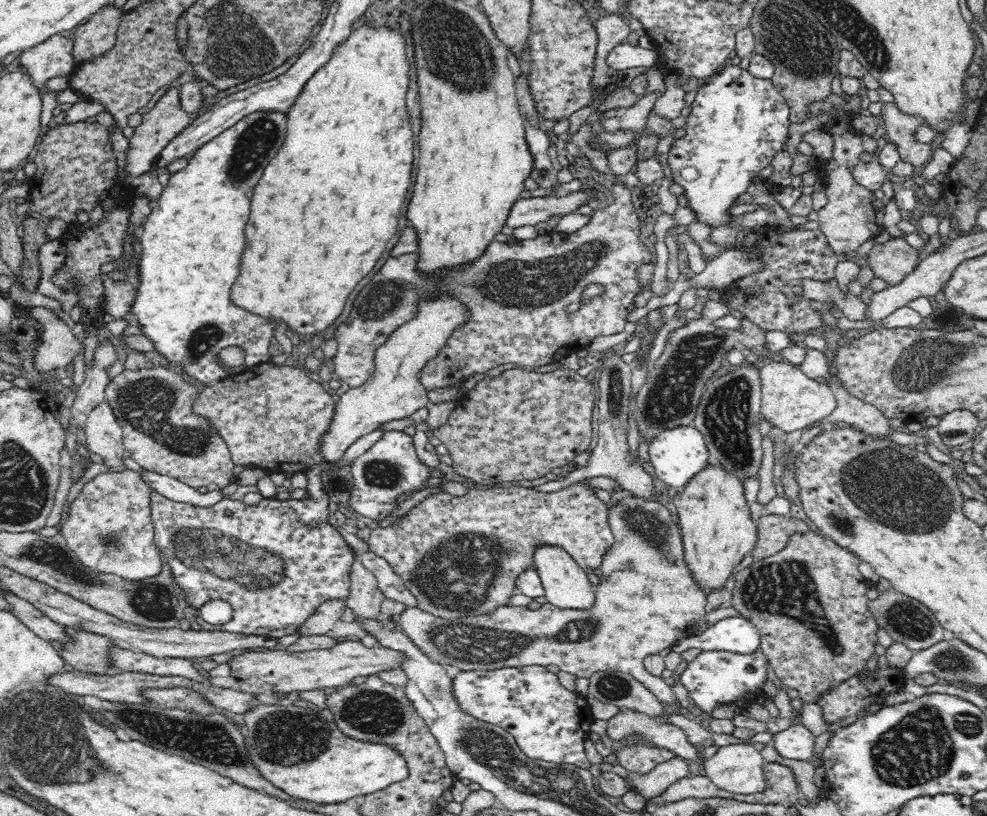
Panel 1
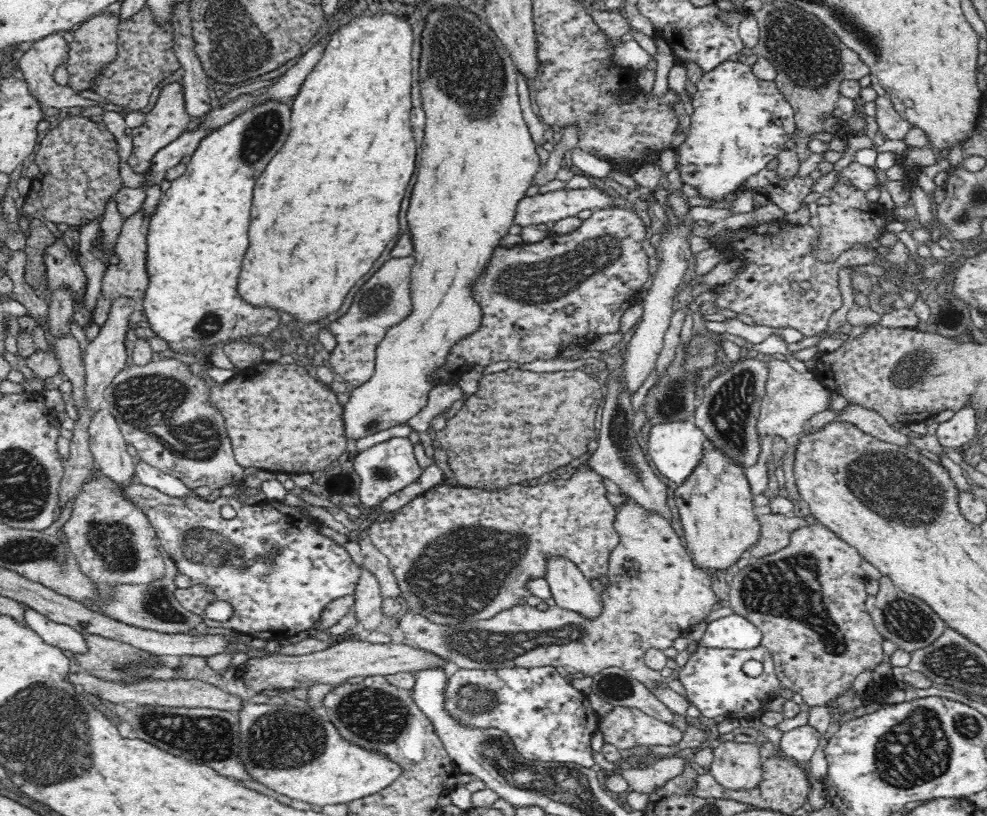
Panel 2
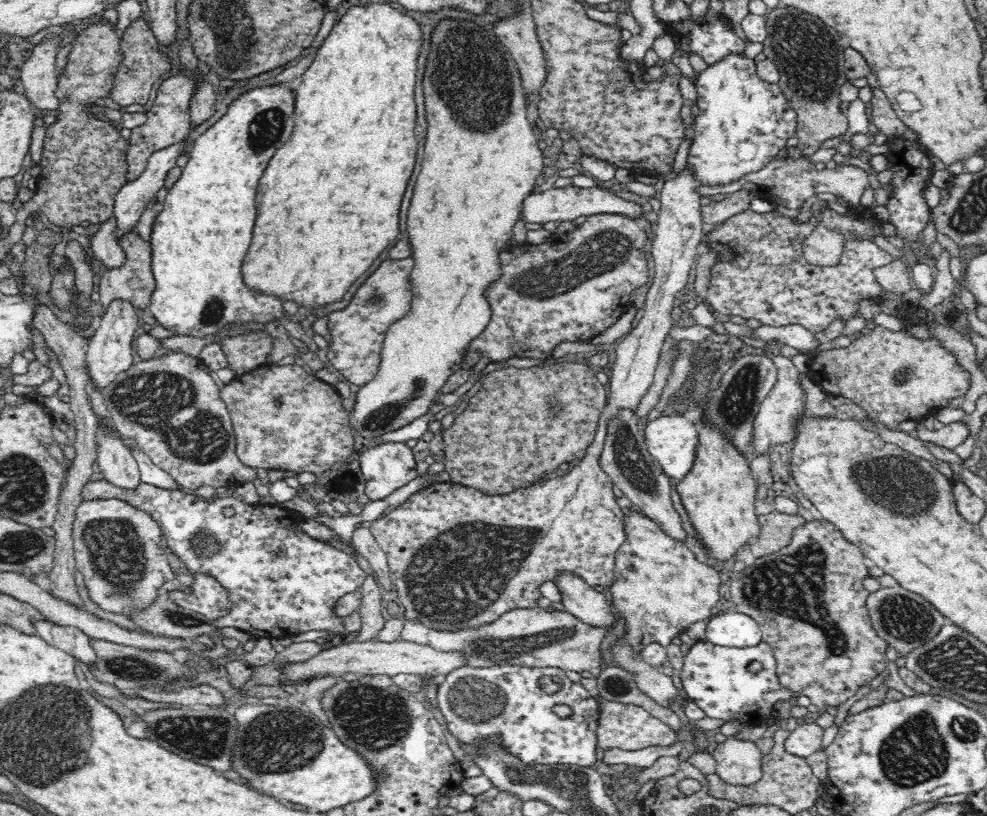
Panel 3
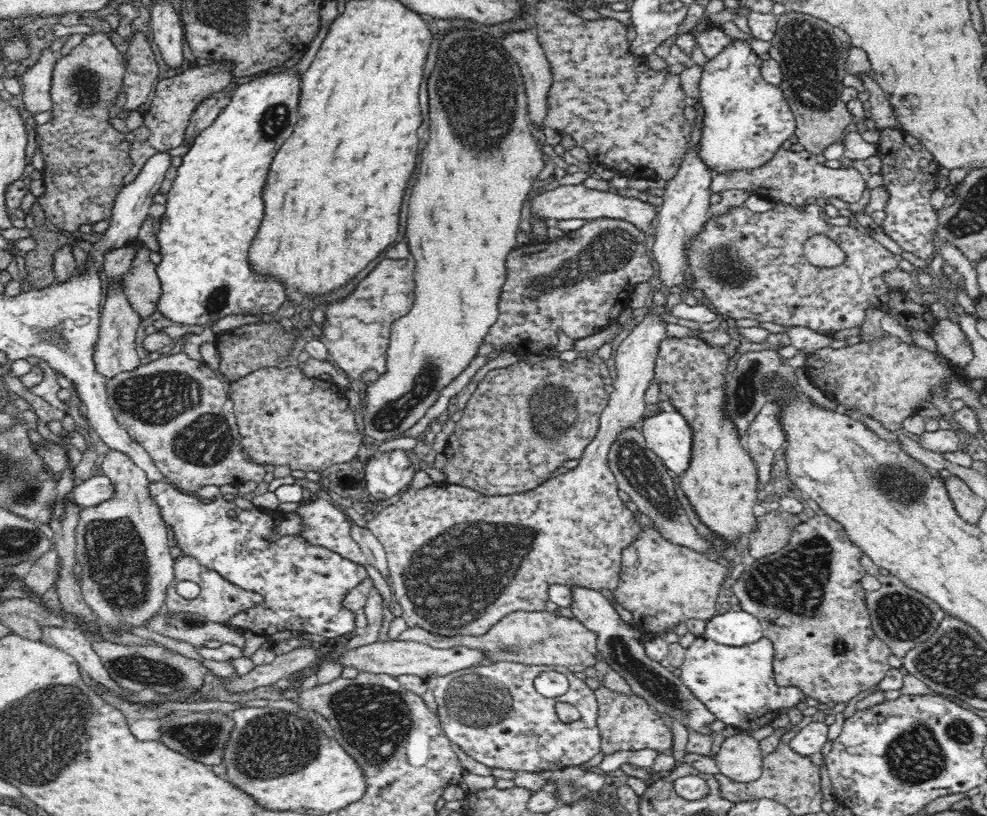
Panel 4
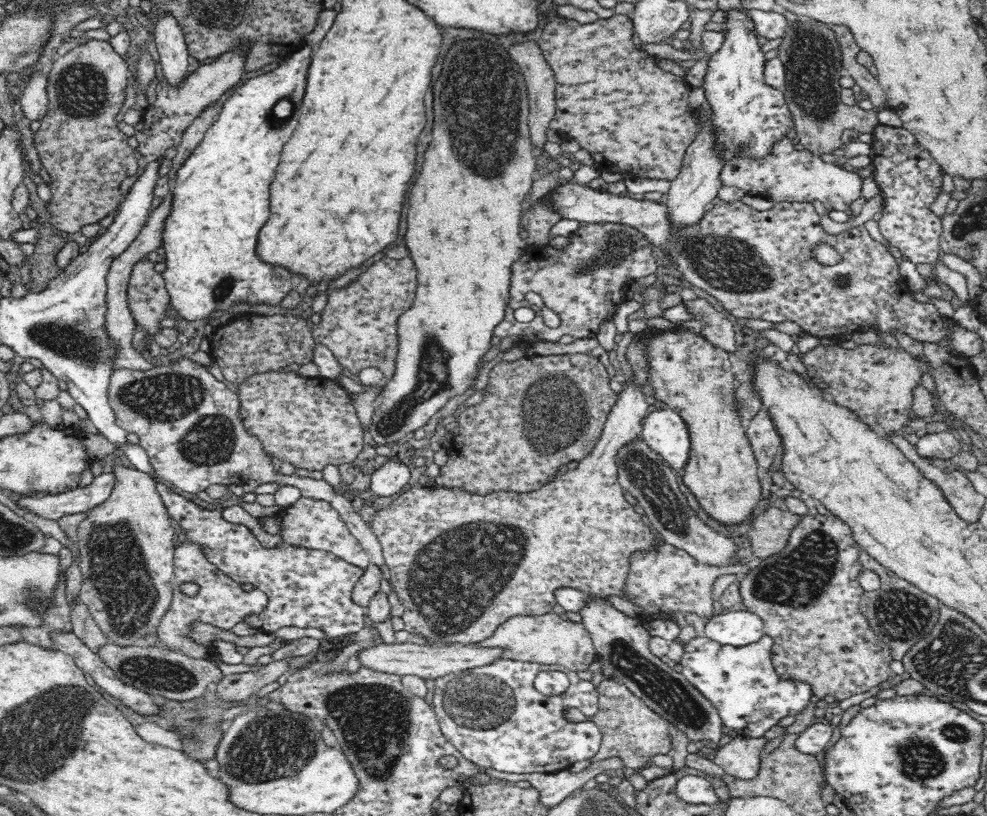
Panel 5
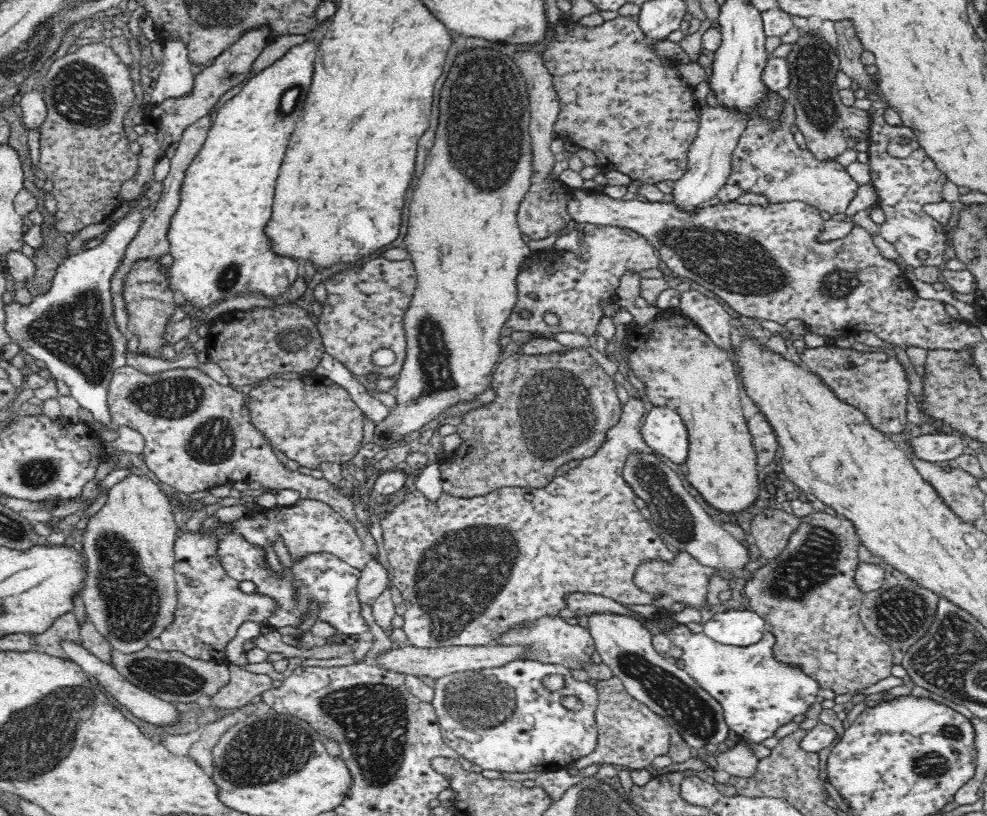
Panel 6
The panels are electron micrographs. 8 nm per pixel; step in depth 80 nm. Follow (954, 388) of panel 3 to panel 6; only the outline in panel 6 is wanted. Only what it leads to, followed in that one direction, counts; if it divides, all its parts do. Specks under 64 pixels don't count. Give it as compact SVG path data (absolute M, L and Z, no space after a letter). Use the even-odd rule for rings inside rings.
M829 343L806 349L800 355L802 366L820 377L822 383L832 389L840 401L856 407L866 415L866 419L879 431L902 433L906 426L906 402L909 381L906 369L887 350L883 352L857 352L852 349L837 348Z

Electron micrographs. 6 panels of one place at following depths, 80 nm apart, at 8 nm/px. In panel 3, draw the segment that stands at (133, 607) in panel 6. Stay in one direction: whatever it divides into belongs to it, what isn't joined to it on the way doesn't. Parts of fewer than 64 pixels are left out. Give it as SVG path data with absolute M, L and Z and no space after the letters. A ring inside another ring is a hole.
M98 416L96 424L97 463L103 478L122 489L135 490L140 484L140 469L133 453L115 430L109 418ZM92 498L82 500L75 508L72 522L72 542L76 568L83 574L88 596L102 610L114 614L126 614L132 606L144 608L156 598L156 588L164 582L175 579L168 563L167 554L158 544L162 542L162 533L158 523L132 504L118 498Z

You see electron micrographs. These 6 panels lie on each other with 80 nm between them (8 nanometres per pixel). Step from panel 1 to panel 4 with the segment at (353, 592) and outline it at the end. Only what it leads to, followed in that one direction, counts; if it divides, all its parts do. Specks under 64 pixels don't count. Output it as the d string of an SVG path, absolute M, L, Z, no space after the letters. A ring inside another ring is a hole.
M374 585L370 588L370 594L368 594L366 604L363 606L362 611L367 619L365 632L362 635L352 637L345 648L358 648L358 646L364 646L364 644L378 642L380 640L378 634L382 626L384 602L382 601L382 595L380 595L380 592Z

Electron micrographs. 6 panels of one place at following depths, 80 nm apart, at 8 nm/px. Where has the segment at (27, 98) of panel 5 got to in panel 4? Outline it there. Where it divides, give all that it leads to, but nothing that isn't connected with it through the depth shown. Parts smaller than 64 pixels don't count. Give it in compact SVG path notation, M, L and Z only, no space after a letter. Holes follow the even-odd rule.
M42 49L37 62L27 67L21 76L24 88L22 98L28 113L38 114L52 108L51 84L54 63L57 62L54 49Z

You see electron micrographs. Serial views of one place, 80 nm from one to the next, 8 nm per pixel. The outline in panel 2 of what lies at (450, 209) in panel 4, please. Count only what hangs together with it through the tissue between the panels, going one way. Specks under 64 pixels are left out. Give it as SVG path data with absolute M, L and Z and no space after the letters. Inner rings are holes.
M457 6L430 10L424 18L426 18L426 24L424 24L424 32L422 32L422 38L420 38L420 46L422 46L422 54L420 54L420 92L422 92L422 100L424 100L426 128L424 128L424 142L420 146L420 168L418 168L418 176L416 176L416 184L414 184L412 198L410 198L410 208L408 208L408 226L410 226L410 232L412 232L414 254L416 254L416 264L414 264L414 270L412 270L411 301L413 311L400 324L387 330L383 342L380 342L375 353L374 374L362 386L355 387L350 392L348 401L342 406L344 437L346 437L346 440L351 438L356 441L370 436L370 434L380 432L380 430L402 425L408 418L412 418L414 414L418 414L426 406L428 392L435 385L432 383L432 372L446 362L448 354L460 338L476 332L478 326L480 326L482 311L480 311L480 305L476 304L474 298L470 296L470 282L474 282L482 274L484 266L488 264L488 258L490 258L492 250L500 245L500 238L508 234L508 229L513 225L513 219L516 215L516 204L526 196L526 190L530 188L530 181L534 178L541 164L534 138L530 135L528 126L524 123L520 103L518 103L514 61L496 33L489 25L484 24L486 20L480 16L476 18L470 10L466 12L465 7Z

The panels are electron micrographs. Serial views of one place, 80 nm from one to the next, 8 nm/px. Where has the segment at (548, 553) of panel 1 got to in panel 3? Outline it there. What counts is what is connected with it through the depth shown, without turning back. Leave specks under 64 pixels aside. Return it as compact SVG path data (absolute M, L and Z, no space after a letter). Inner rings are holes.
M564 570L552 581L558 589L560 602L564 605L565 610L571 612L576 618L592 626L612 626L615 624L611 607L606 603L606 596L602 591L596 591L594 586L590 586L581 576L572 573L571 570Z

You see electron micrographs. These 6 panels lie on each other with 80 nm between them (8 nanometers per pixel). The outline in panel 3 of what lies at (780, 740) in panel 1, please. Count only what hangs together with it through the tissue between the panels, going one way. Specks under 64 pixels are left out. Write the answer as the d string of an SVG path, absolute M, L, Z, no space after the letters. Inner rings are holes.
M801 722L800 726L786 738L786 752L798 758L807 759L810 755L823 750L822 738L824 730L818 724Z

